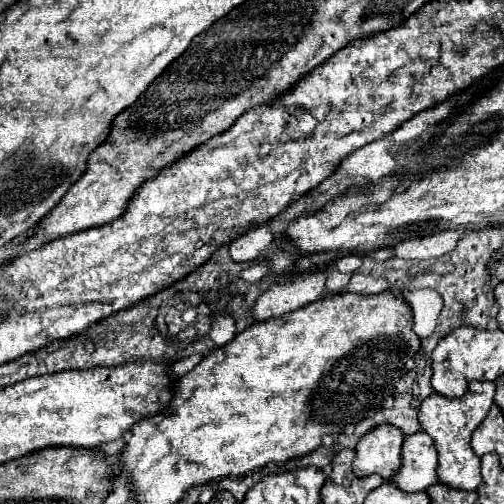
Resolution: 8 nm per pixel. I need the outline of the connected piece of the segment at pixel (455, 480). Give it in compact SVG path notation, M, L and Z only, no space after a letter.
M474 381L470 383L470 389L460 399L448 399L444 395L432 393L426 397L420 405L420 425L424 431L434 439L436 451L438 451L438 479L444 485L450 485L454 489L466 489L476 491L480 487L482 475L480 475L480 459L472 451L470 437L472 431L484 421L488 415L492 403L494 403L494 383L492 381Z

